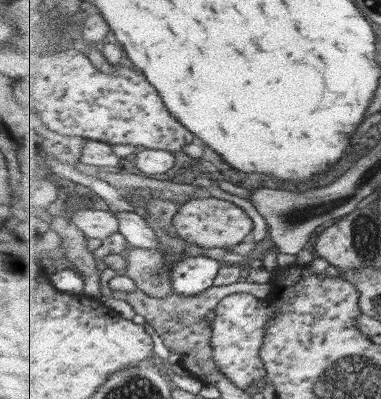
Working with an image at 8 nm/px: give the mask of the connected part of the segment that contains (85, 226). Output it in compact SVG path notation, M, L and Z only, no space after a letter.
M79 207L72 214L71 221L89 238L98 238L104 241L119 231L119 219L115 212L110 210L96 210Z

